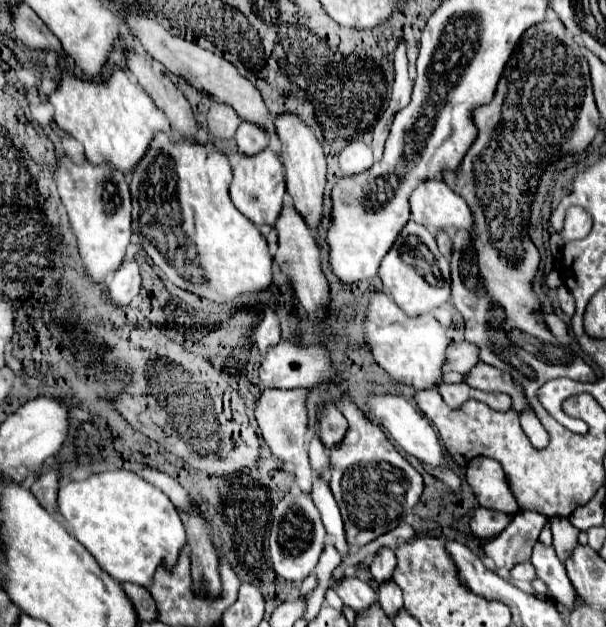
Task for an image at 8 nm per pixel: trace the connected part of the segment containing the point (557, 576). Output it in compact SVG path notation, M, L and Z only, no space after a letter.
M535 543L531 563L537 571L537 577L549 587L549 593L567 609L573 609L573 585L565 573L565 565L557 559L555 549L551 545Z

